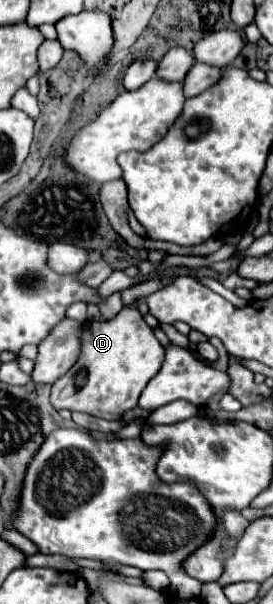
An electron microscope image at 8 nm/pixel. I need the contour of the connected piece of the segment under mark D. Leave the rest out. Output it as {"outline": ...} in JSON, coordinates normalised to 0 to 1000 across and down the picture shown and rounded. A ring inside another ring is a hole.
{"outline":[[[495,502],[451,508],[399,531],[333,531],[297,551],[297,584],[282,601],[194,634],[187,671],[223,680],[297,680],[370,694],[443,694],[473,677],[502,674],[524,644],[582,618],[604,578],[524,531]]]}

